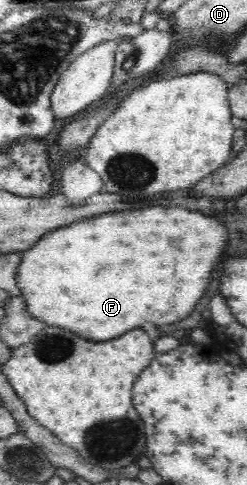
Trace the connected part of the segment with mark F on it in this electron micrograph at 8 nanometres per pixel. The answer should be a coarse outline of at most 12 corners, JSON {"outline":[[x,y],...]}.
{"outline":[[115,211],[43,235],[17,284],[89,341],[191,315],[217,217]]}

